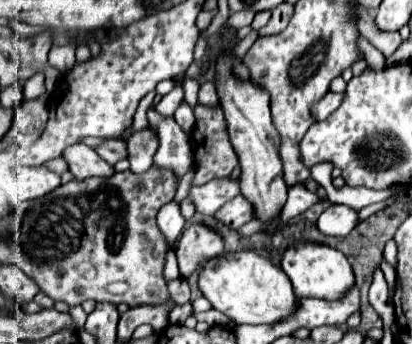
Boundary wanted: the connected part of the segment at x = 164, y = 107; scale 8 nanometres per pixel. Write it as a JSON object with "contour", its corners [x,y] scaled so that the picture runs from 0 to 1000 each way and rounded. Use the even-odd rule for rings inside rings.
{"contour":[[[425,247],[425,259],[415,270],[391,282],[391,294],[376,305],[376,323],[386,334],[420,334],[420,323],[430,317],[439,288],[444,288],[444,247]]]}

